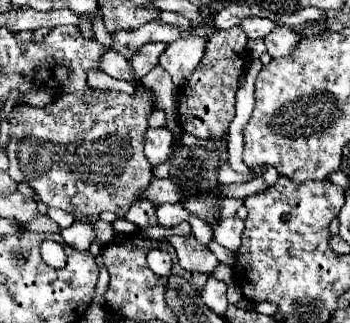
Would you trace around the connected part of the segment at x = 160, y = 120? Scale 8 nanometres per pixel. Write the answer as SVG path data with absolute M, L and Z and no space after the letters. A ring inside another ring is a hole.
M146 89L146 91L150 93L150 97L152 97L152 103L154 103L154 107L152 107L152 113L150 113L150 127L162 127L162 125L166 123L166 113L164 113L164 109L162 109L162 107L158 107L158 105L156 105L154 91L152 91L152 89Z

